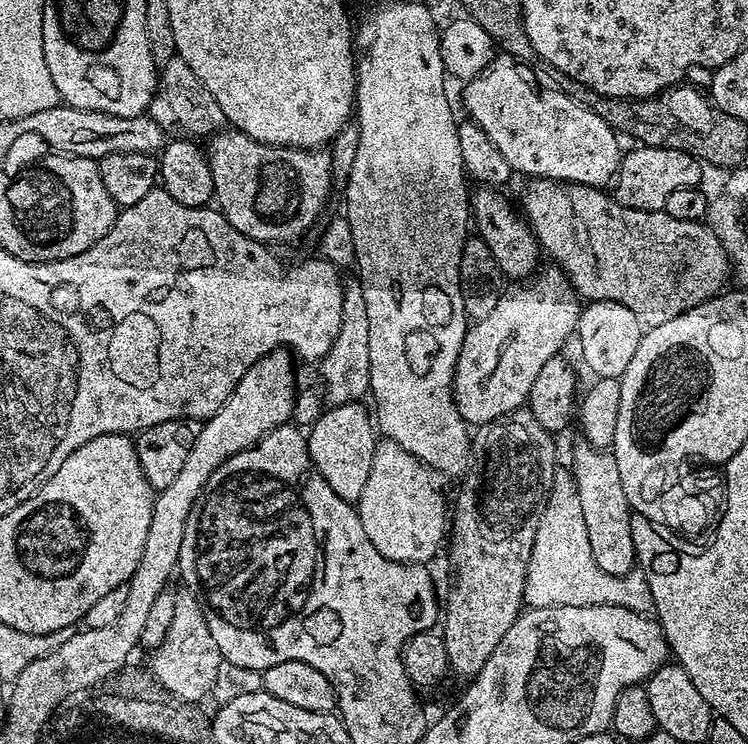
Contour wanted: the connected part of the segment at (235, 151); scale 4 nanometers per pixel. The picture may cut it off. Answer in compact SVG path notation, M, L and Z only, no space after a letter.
M221 130L207 141L206 155L216 187L215 207L226 218L226 222L234 226L234 230L246 234L246 238L256 240L259 244L288 244L306 235L312 223L319 218L328 195L334 192L332 158L324 150L280 148L276 144L263 144L235 130Z

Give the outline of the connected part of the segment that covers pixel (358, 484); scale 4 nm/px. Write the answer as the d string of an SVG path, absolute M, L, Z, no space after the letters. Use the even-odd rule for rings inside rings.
M360 402L342 404L336 407L325 407L325 412L312 424L312 429L307 429L308 453L314 466L322 474L324 481L338 494L338 498L349 502L359 501L362 489L366 486L366 478L370 478L370 466L374 462L374 450L378 443L378 432L374 427L373 417L363 408Z

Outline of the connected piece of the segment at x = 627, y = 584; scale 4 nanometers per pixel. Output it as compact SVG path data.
M557 467L554 482L548 491L548 501L544 507L542 518L538 522L538 530L534 538L534 550L530 554L528 573L526 574L526 590L524 602L528 608L553 608L554 606L626 606L635 612L645 614L653 611L652 595L644 574L633 570L626 576L606 574L606 570L594 562L594 554L590 554L590 538L586 538L586 522L582 522L582 502L578 502L578 490L572 481L571 471L567 467Z

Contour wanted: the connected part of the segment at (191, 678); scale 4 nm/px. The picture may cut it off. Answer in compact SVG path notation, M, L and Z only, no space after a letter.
M176 592L174 622L170 622L166 638L151 656L151 675L169 696L174 696L181 702L200 702L203 696L207 697L211 693L222 657L218 642L214 642L214 634L210 634L210 626L206 626L204 611L196 601L195 592Z

